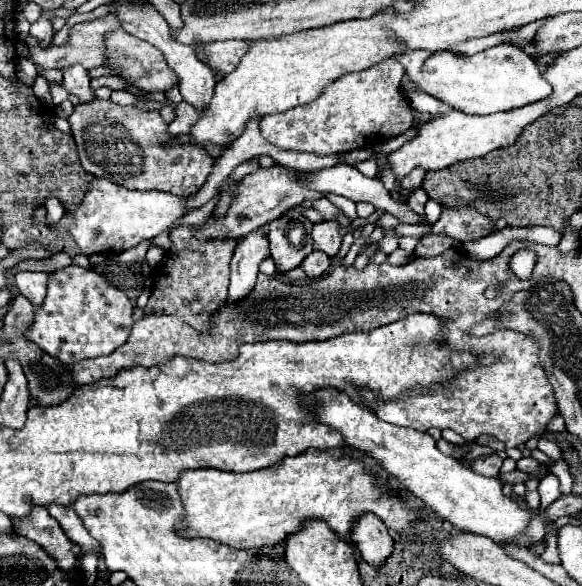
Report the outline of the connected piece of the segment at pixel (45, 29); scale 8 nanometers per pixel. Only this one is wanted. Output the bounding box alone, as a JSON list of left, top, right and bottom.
[30,16,54,46]

